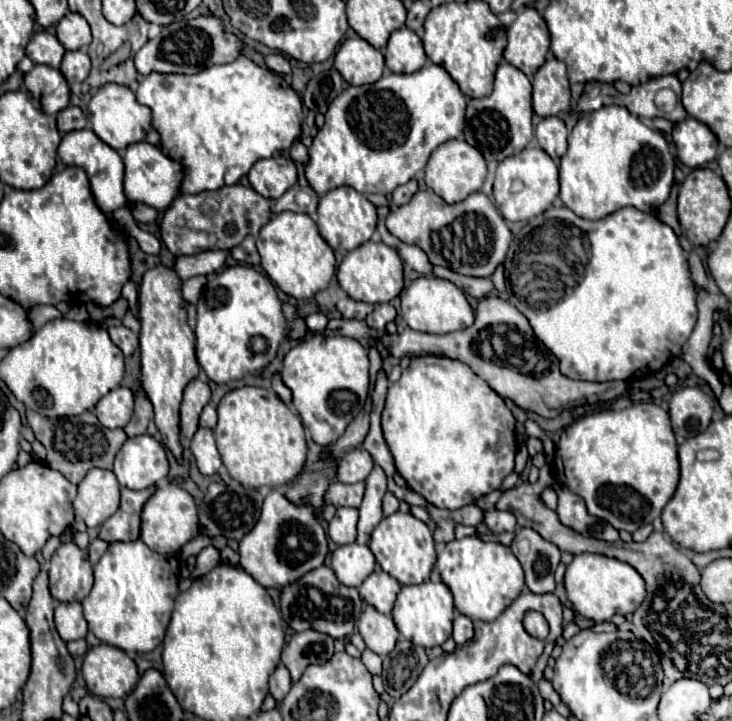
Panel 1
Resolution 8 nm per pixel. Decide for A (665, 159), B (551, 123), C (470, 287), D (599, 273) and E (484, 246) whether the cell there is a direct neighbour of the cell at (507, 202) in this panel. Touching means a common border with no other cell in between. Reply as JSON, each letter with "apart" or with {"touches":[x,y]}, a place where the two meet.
{"A":{"touches":[559,180]},"B":{"touches":[546,152]},"C":"apart","D":{"touches":[537,216]},"E":{"touches":[498,209]}}

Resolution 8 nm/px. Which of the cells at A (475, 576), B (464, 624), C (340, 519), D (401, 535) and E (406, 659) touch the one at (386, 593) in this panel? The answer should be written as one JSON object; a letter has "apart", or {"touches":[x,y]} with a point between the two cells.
{"A":"apart","B":"apart","C":"apart","D":{"touches":[389,574]},"E":"apart"}

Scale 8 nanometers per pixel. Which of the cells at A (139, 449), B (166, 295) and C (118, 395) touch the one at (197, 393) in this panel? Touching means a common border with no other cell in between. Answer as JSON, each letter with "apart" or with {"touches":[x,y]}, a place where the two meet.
{"A":"apart","B":{"touches":[180,405]},"C":"apart"}

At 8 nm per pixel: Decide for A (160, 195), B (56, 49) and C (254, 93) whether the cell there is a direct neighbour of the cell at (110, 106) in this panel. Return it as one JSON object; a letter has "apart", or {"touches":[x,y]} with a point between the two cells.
{"A":{"touches":[131,144]},"B":"apart","C":{"touches":[145,105]}}

